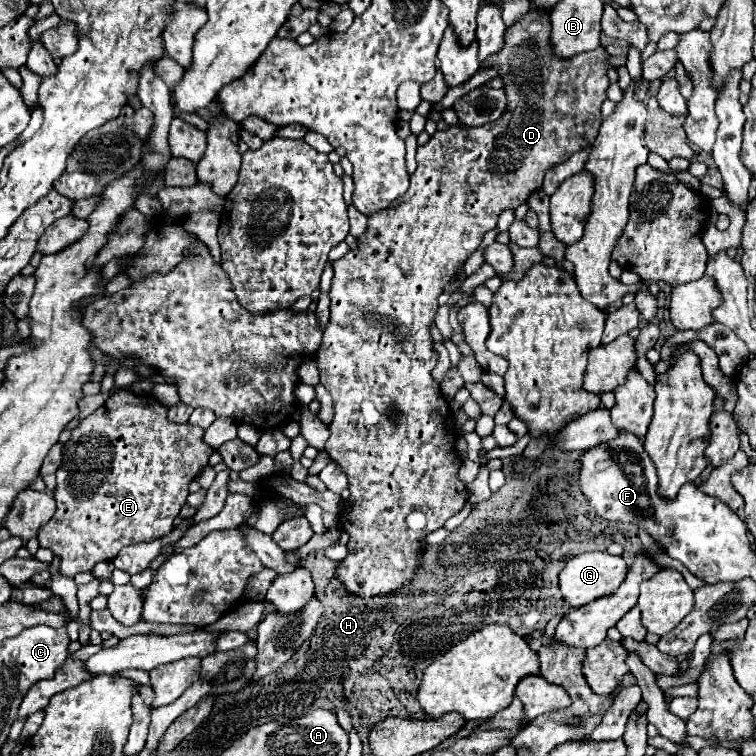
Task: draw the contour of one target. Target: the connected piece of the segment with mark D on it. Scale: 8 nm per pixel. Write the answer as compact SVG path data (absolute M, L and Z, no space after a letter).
M528 12L524 16L524 20L520 20L516 26L506 30L506 42L504 48L490 56L482 66L500 66L502 68L502 80L506 84L506 94L508 94L508 108L502 114L500 120L484 124L480 128L470 128L470 126L450 126L444 132L436 132L430 142L426 146L418 148L416 160L418 160L418 168L416 172L410 176L410 188L404 196L400 196L398 200L394 200L386 210L374 214L368 218L368 230L366 234L358 240L358 248L350 248L340 260L334 262L334 278L332 278L332 288L330 288L330 322L324 330L324 338L322 338L322 346L316 352L316 364L320 368L320 384L332 394L334 398L334 422L328 426L330 428L330 438L326 442L326 452L328 456L346 472L348 476L348 488L350 488L350 498L348 498L348 508L350 510L340 510L338 514L338 524L340 528L350 536L346 548L348 548L348 556L336 566L334 574L336 578L342 582L342 586L346 586L346 592L350 596L356 598L376 598L376 596L390 596L396 594L404 584L408 584L416 570L420 568L420 556L424 552L422 548L422 540L444 526L444 522L454 516L468 500L468 490L464 486L464 482L458 478L458 468L462 464L462 458L458 456L456 450L456 442L458 442L458 434L454 428L454 418L452 412L448 408L446 398L442 396L438 384L432 378L432 370L438 362L438 354L432 348L432 338L430 338L430 324L434 322L436 310L438 310L438 296L442 294L442 288L454 278L458 266L480 246L484 234L488 230L492 230L498 222L498 216L504 210L516 210L534 190L538 190L544 182L544 174L566 162L574 152L580 152L582 148L590 146L594 142L594 138L598 136L598 126L602 124L602 114L600 114L600 106L606 100L606 88L608 88L608 76L606 70L608 66L604 64L606 58L606 50L600 46L598 50L592 52L584 52L578 54L576 58L570 60L560 60L552 54L552 44L550 44L550 16L548 12Z

